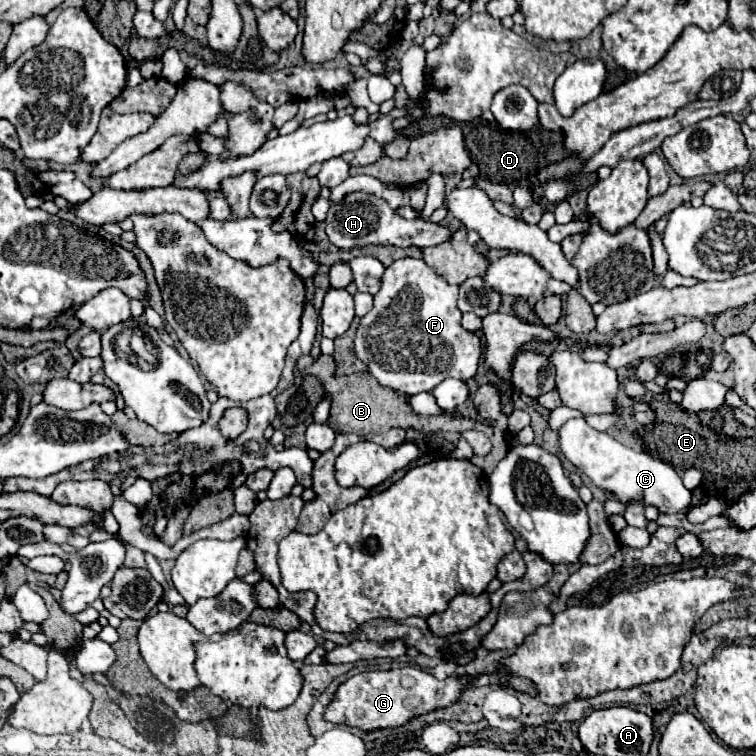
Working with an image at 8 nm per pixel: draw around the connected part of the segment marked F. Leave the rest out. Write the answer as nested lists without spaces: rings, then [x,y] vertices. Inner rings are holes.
[[[403,258],[385,268],[381,288],[373,296],[373,308],[361,318],[355,334],[355,356],[367,366],[381,386],[393,388],[399,394],[417,394],[433,390],[447,378],[469,380],[475,376],[483,356],[477,334],[461,326],[461,312],[457,308],[457,286],[447,284],[421,258]]]

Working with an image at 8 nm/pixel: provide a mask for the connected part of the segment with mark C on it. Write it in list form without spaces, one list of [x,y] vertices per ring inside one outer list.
[[[571,418],[559,430],[563,454],[583,470],[595,486],[617,496],[619,502],[641,502],[643,506],[655,506],[661,514],[687,514],[691,510],[691,490],[681,482],[675,468],[647,452],[637,452],[623,446],[607,432],[597,432],[583,418]]]

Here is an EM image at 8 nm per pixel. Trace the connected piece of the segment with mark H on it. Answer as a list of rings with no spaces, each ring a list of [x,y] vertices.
[[[353,192],[347,194],[339,204],[333,204],[327,218],[327,236],[337,248],[353,248],[353,246],[365,246],[365,244],[391,244],[391,246],[437,246],[455,234],[455,228],[449,224],[435,224],[429,220],[405,220],[395,214],[393,208],[387,206],[385,200],[365,194],[365,192]]]

